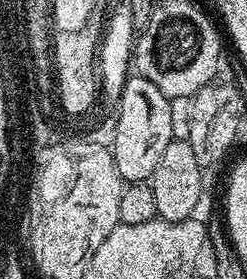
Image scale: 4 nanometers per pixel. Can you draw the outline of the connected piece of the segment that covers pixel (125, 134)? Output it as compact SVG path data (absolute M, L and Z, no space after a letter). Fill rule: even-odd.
M129 76L125 80L120 105L116 107L117 132L120 133L120 138L115 140L114 157L114 164L125 183L148 182L151 179L154 168L158 165L158 159L162 157L162 151L166 149L166 144L174 141L174 134L172 134L172 106L173 103L170 99L158 88L154 88L154 84L150 84L150 80L139 76Z

